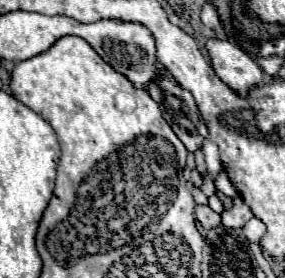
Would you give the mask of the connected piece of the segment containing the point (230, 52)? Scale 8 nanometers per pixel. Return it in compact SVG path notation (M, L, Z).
M207 40L207 50L215 74L239 96L245 98L251 88L263 82L263 72L255 60L229 40Z

